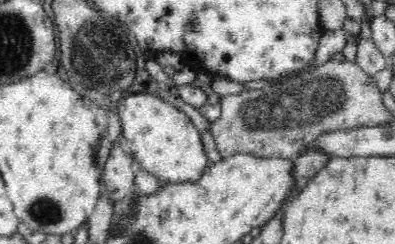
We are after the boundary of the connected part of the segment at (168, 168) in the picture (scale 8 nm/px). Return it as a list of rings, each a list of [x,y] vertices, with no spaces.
[[[156,93],[118,97],[118,117],[122,123],[122,137],[128,141],[136,165],[155,175],[160,182],[184,183],[200,179],[207,166],[200,131],[171,101],[162,100]]]

